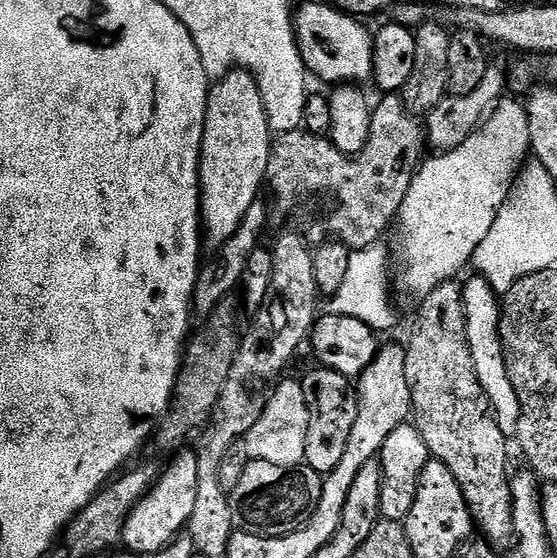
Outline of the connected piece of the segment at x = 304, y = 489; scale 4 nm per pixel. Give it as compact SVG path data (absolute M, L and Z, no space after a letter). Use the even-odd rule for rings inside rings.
M248 461L237 488L229 491L231 508L244 527L269 538L280 538L282 534L292 534L304 526L319 507L323 495L324 475L310 466L282 466L268 462Z

